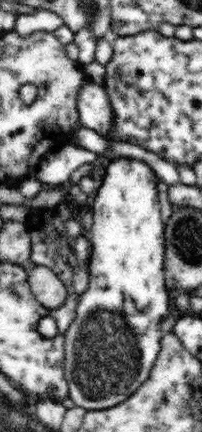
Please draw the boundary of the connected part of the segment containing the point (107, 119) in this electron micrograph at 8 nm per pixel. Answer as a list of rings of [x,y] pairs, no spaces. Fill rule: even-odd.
[[[92,80],[83,82],[76,94],[76,110],[81,124],[101,137],[112,130],[114,115],[111,113],[111,100],[107,98],[102,85]]]

